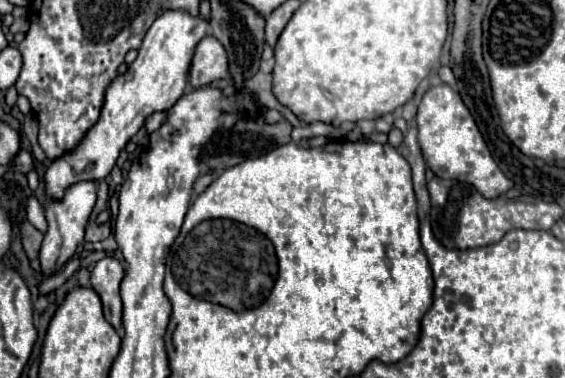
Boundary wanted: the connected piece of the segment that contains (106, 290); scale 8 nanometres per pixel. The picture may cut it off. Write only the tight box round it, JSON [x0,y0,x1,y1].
[91,257,125,333]

